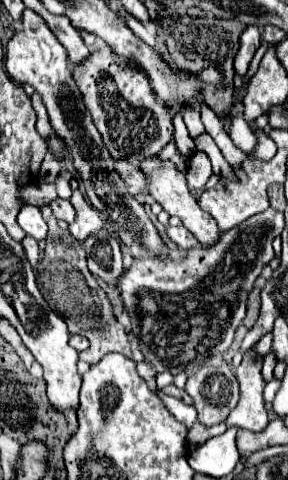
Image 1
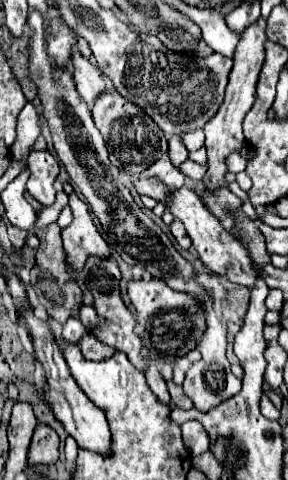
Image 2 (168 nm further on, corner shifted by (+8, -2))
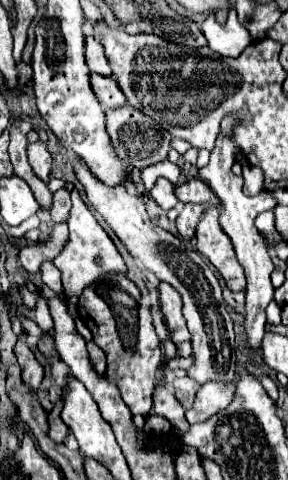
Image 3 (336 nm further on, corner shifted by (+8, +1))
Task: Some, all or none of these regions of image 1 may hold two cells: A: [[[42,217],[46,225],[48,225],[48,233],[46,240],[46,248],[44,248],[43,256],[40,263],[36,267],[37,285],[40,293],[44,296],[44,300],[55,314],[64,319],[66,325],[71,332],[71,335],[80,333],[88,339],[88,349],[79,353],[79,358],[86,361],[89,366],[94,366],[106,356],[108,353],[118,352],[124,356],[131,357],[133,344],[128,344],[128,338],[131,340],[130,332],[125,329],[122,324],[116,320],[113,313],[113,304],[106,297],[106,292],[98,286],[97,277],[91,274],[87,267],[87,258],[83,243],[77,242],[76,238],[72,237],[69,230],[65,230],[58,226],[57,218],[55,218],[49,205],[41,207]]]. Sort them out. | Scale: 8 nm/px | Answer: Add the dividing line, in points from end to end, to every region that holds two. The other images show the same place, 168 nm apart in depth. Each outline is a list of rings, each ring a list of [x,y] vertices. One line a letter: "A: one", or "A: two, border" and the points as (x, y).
A: one

